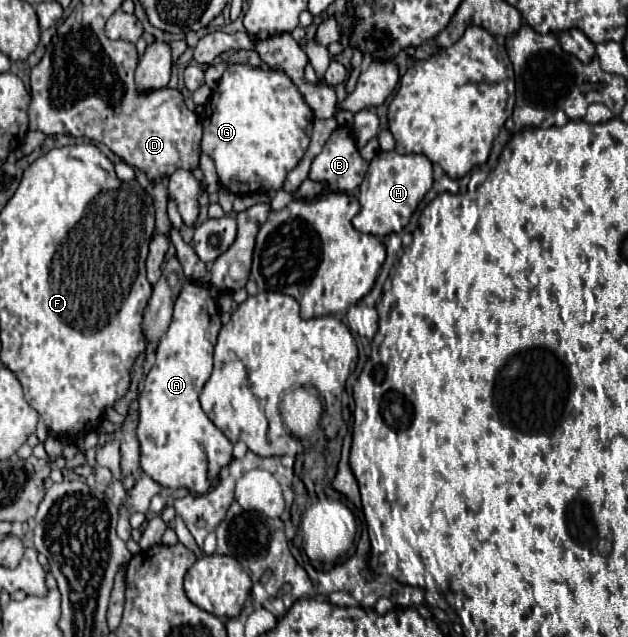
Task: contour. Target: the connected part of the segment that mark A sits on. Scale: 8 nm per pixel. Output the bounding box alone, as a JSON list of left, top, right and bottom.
[138,280,232,494]

